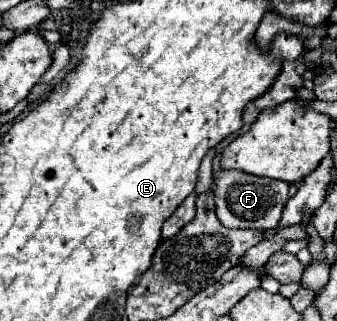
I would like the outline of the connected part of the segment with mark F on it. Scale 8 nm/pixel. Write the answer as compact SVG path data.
M229 171L215 179L217 185L217 217L225 227L241 227L241 229L275 229L277 221L281 219L281 209L289 199L289 183L267 179L267 177L253 177L247 173Z

